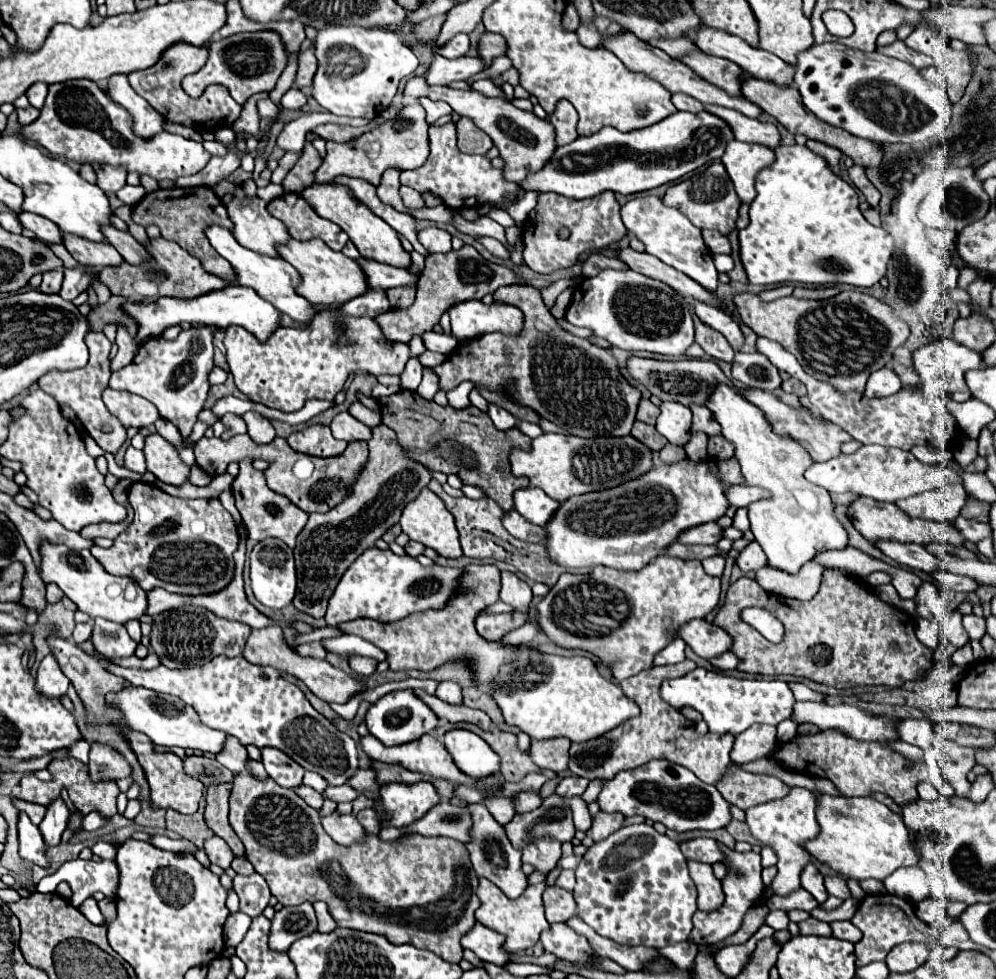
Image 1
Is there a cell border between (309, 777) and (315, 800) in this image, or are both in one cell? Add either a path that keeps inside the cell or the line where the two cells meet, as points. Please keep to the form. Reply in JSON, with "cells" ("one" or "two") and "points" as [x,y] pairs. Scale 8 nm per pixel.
{"cells":"two","points":[[303,783],[306,786],[309,786],[310,788],[315,788],[316,792],[319,792],[321,795],[323,795]]}

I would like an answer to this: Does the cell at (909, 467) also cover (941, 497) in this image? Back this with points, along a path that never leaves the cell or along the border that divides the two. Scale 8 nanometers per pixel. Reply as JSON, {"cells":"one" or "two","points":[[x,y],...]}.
{"cells":"two","points":[[896,503],[898,500],[906,499],[931,489],[942,488],[942,486],[947,486],[948,484],[962,484]]}

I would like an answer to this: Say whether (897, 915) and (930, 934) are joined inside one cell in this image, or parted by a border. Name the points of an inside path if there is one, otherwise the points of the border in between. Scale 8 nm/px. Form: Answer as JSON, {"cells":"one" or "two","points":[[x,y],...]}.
{"cells":"one","points":[[913,923]]}

